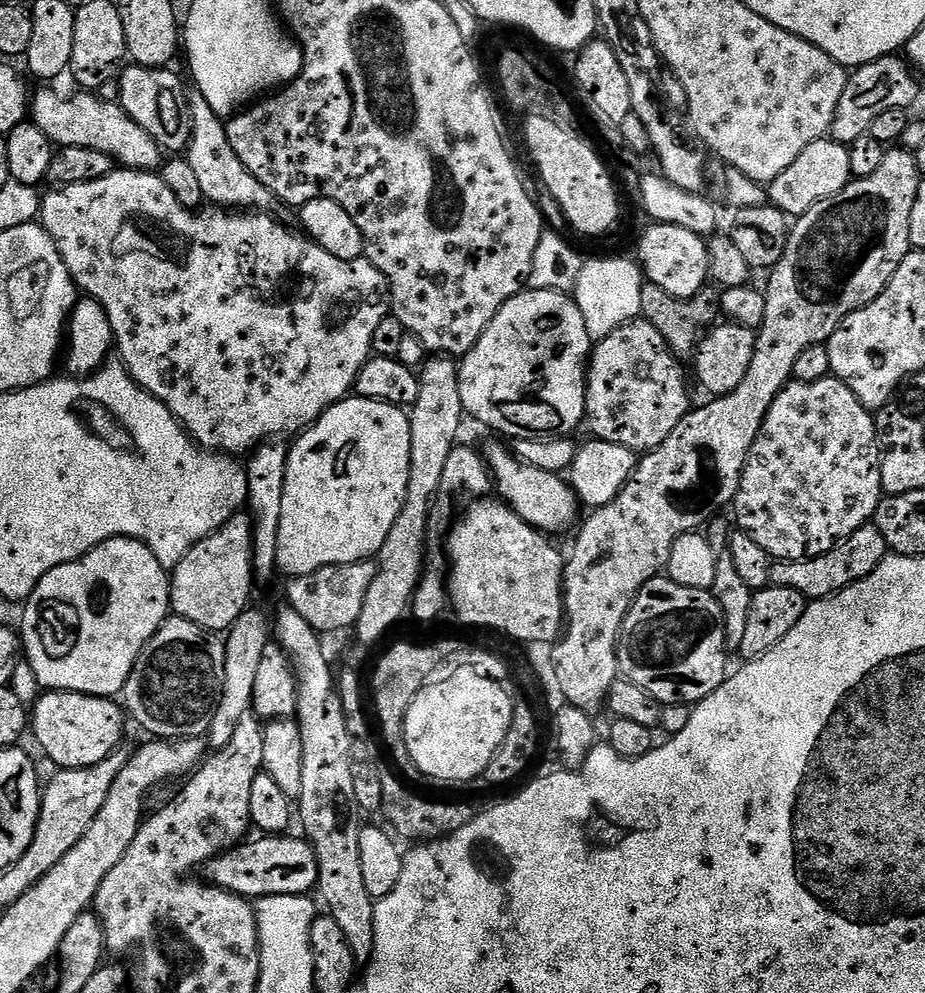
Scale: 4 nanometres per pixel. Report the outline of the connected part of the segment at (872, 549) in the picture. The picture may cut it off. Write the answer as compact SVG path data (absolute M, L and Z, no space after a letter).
M875 522L862 525L854 534L834 545L826 554L809 560L780 560L772 565L772 584L786 586L790 590L798 590L809 601L824 600L828 596L849 588L854 582L874 574L878 566L890 554L886 538L882 538L882 530L878 530Z

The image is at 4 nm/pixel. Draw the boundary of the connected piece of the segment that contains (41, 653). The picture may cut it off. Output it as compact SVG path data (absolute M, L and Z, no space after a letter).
M115 536L102 542L96 548L91 548L82 558L78 558L74 562L66 562L62 566L50 570L50 574L46 574L36 583L36 588L23 605L24 621L21 622L20 628L18 627L19 635L22 637L23 659L34 670L41 689L53 692L81 692L87 696L119 697L134 670L134 662L138 658L138 654L142 654L146 642L150 642L150 638L154 638L154 634L163 626L164 621L169 619L171 607L172 585L169 573L162 566L162 562L158 562L158 558L154 558L152 551L141 540L132 540L128 536Z

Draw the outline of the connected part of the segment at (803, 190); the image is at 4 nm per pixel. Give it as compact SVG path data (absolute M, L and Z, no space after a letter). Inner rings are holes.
M825 138L806 146L806 150L798 154L798 159L787 170L782 170L782 174L778 174L772 184L767 185L766 196L772 207L781 208L785 216L799 218L806 214L806 210L818 206L818 202L834 198L834 194L851 184L853 179L847 147Z

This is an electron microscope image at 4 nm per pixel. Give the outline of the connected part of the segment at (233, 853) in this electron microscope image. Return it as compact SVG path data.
M264 834L256 838L260 840L241 842L203 865L203 879L222 890L245 898L282 894L303 896L311 893L311 888L313 891L318 885L316 852L307 839L292 835Z

